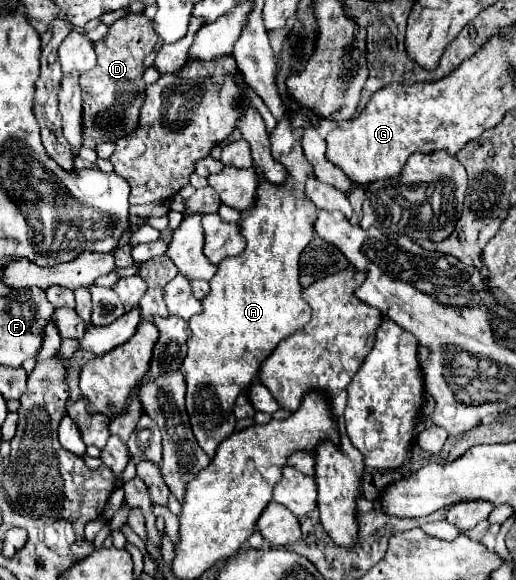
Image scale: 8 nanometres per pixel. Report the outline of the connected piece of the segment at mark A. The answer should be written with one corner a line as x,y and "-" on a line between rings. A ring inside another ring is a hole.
289,121
277,123
277,127
271,131
271,153
273,153
273,159
277,159
281,165
285,165
285,169
289,171
289,179
287,179
287,183
283,183
283,185
273,185
273,183
267,183
267,181
261,181
261,183
259,183
259,189
257,189
257,203
255,203
253,209
247,211
249,215
245,215
245,219
241,219
241,233
243,233
243,237
247,239
245,251
243,251
241,255
227,257
227,259
223,259
223,261
219,263
219,271
217,271
215,277
209,281
209,283
211,283
211,293
203,299
203,313
191,317
191,321
189,321
191,337
189,337
189,341
187,341
187,357
183,359
183,367
181,367
181,371
183,371
183,375
185,375
185,381
187,381
187,415
189,415
191,429
193,429
193,435
195,435
197,443
201,445
201,449
203,449
209,457
213,457
215,451
217,451
217,445
219,445
221,441
225,441
225,439
235,431
237,419
235,419
235,415
233,415
233,405
235,405
237,395
239,395
241,391
245,391
245,389
253,383
253,379
255,379
257,373
259,373
261,363
271,355
271,351
277,347
277,343
283,341
283,339
287,339
287,337
293,335
295,331
303,329
303,327
309,323
309,319
311,319
311,307
309,307
307,301
301,297
301,285
299,285
299,255
301,255
301,251
307,247
307,243
313,239
313,221
315,221
315,217
317,217
317,207
313,207
313,203
309,203
309,201
305,199
305,181
307,181
307,177
311,175
311,167
309,167
309,163
307,163
307,159
305,159
305,155
303,155
303,149
301,149
301,135
303,135
303,131
301,131
301,129
291,129

